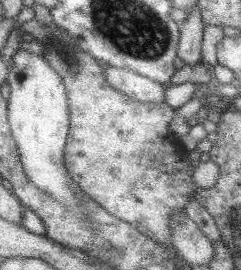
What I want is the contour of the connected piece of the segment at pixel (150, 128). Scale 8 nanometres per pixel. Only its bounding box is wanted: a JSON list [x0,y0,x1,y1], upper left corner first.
[23,19,198,248]

